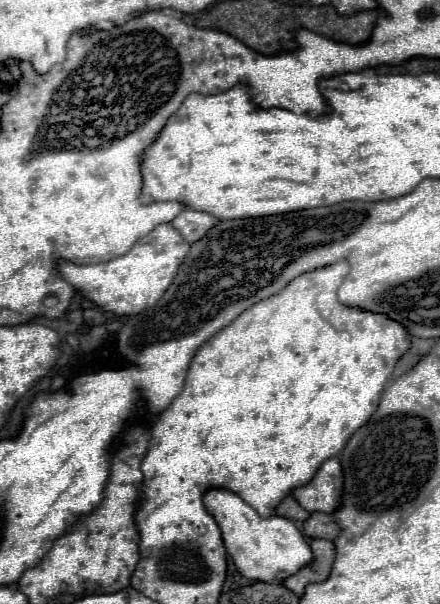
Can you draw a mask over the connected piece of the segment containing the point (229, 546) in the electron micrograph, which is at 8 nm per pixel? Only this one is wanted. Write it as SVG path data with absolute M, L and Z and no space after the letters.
M211 487L203 493L203 505L215 517L223 535L225 549L231 555L237 571L247 579L281 583L289 575L297 573L303 565L307 565L313 557L307 539L301 535L291 519L279 515L261 517L237 493Z

